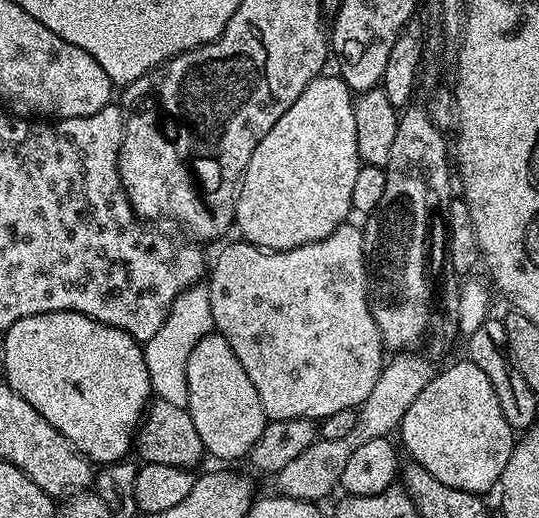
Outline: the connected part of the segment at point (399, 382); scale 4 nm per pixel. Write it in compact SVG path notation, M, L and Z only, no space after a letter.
M400 351L392 355L392 360L390 357L384 363L373 390L369 390L363 403L358 405L357 422L353 422L353 430L349 430L345 438L316 439L315 443L309 446L309 450L305 450L305 454L297 454L297 458L293 458L293 462L289 462L289 466L285 466L277 474L278 491L289 498L323 502L334 488L338 489L339 479L349 457L353 455L353 450L365 446L365 442L373 442L373 438L390 437L405 418L405 410L413 406L413 398L417 398L417 394L421 394L421 390L425 390L425 386L429 386L429 382L435 377L436 365L431 365L431 360L426 355L419 355L423 354Z

